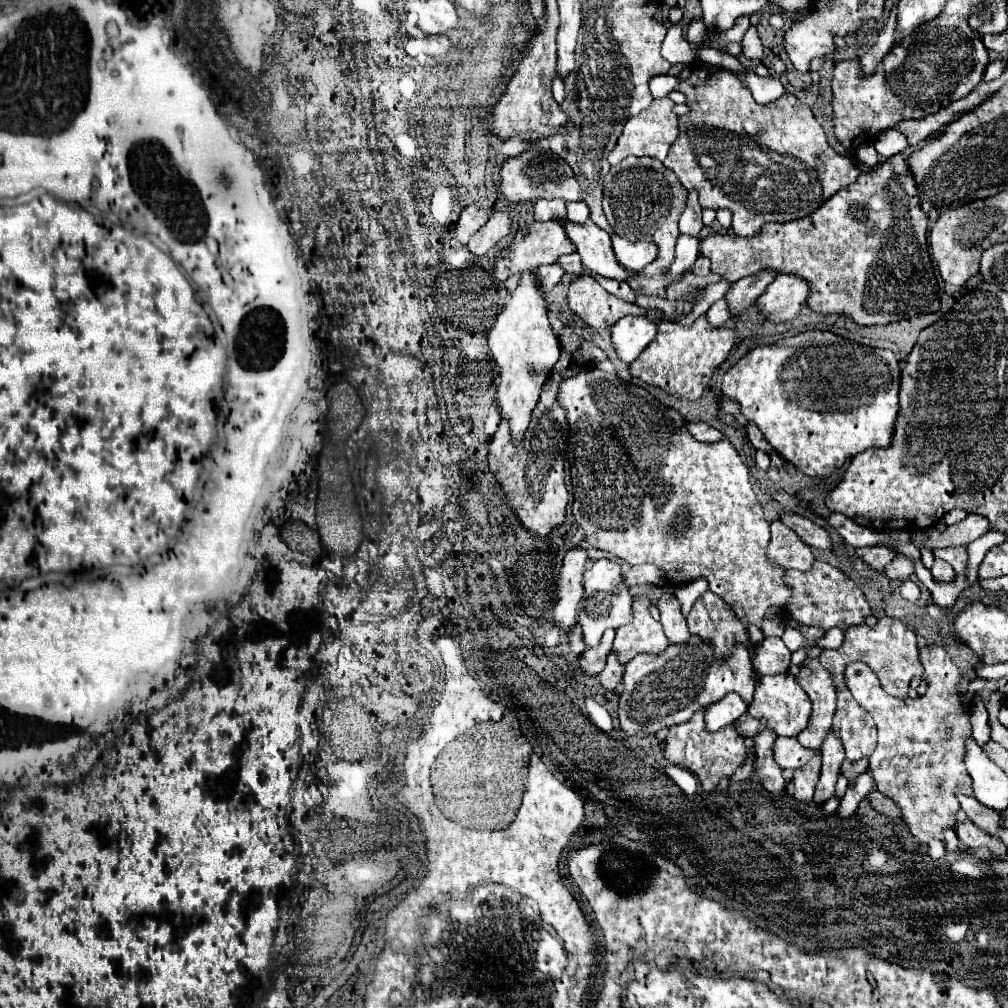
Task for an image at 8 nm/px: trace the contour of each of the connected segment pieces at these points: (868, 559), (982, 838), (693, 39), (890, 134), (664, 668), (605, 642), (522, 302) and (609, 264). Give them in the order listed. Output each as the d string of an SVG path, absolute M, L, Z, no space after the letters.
M863 547L863 549L855 549L855 555L867 563L875 573L881 573L881 569L885 569L885 565L895 557L893 551L889 551L887 547Z
M971 821L959 823L959 825L955 827L955 831L957 831L959 839L963 841L963 845L969 847L969 849L973 849L973 851L987 849L987 851L991 851L991 853L995 855L995 859L1001 859L1001 857L1005 857L1005 853L1007 853L1005 845L1003 845L1003 841L1001 841L999 837L989 835L987 831L979 829L979 827L973 825Z
M693 19L688 28L687 40L689 43L701 43L706 31L703 19Z
M895 129L883 131L877 139L879 139L879 141L875 141L875 149L877 149L877 153L879 153L881 157L885 157L885 159L889 159L889 157L893 157L893 155L897 155L897 153L901 153L901 151L907 149L907 139L905 139L905 135L901 135L901 133L895 131Z
M691 637L683 645L669 645L661 655L637 655L625 665L623 673L623 689L619 693L619 721L621 729L627 735L637 735L637 737L647 737L661 727L671 727L671 725L681 725L693 717L695 711L719 701L727 693L737 693L745 703L749 705L753 701L753 691L755 691L755 675L751 667L751 659L745 647L737 647L735 653L725 659L723 663L717 663L713 657L713 647L705 645L699 637Z
M607 629L599 641L597 647L593 649L587 649L581 659L579 659L579 669L585 673L585 675L599 675L605 667L605 659L607 655L611 653L611 647L613 647L613 639L615 639L615 631L613 629Z
M525 271L521 275L521 281L511 293L507 307L501 311L493 329L489 331L489 347L499 367L495 403L499 405L501 419L509 421L513 443L519 445L529 427L531 413L539 401L541 387L555 363L559 361L561 353L559 341L547 319L545 295L541 293L533 271Z
M561 219L565 225L565 233L575 245L575 251L579 253L583 265L589 271L595 271L597 275L617 279L617 281L629 281L633 277L631 271L623 269L613 253L611 247L611 237L599 229L595 223L585 221L585 223L573 223L567 219Z

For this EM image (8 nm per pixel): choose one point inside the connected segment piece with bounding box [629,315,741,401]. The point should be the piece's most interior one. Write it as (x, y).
(681, 360)

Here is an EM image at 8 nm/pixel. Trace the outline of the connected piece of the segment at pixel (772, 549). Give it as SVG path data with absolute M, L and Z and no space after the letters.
M781 521L771 523L771 543L769 543L769 559L777 563L781 569L797 569L809 571L813 565L811 549L797 537L795 531L789 531Z

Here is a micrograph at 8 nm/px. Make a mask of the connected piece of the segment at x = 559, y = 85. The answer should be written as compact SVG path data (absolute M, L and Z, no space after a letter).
M557 74L553 78L551 90L555 101L558 104L562 103L566 97L565 86L563 79L561 79Z

